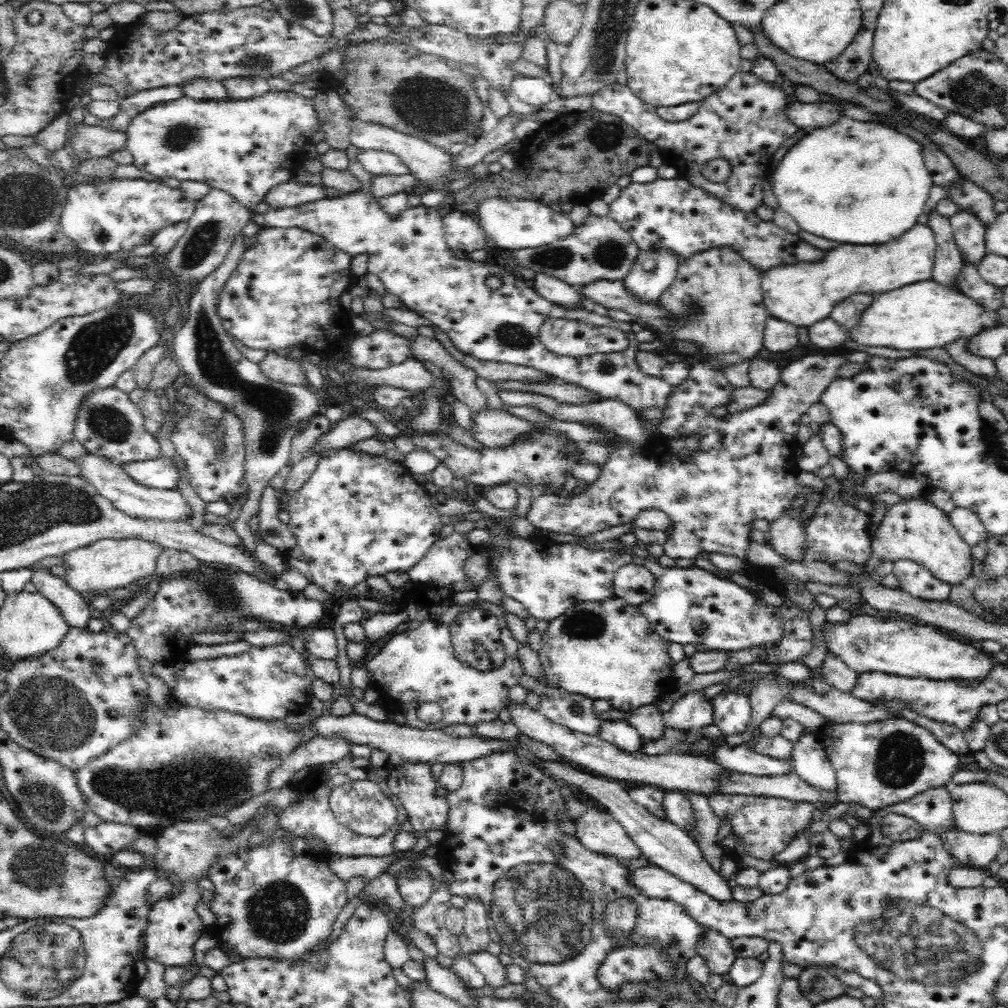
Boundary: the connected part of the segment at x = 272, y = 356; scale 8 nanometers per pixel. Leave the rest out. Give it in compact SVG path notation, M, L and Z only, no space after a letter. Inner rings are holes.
M269 351L259 362L262 374L273 381L280 381L287 385L308 387L308 380L300 363Z

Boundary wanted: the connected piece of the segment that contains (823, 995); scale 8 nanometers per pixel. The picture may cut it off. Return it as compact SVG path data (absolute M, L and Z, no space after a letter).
M818 967L803 969L797 981L800 992L814 1004L844 995L848 988L838 977Z

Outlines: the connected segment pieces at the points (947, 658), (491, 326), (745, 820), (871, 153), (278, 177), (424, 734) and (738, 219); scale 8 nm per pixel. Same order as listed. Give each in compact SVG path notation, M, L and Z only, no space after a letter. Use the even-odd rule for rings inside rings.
M854 613L848 622L824 622L822 632L825 636L828 652L835 654L837 658L858 674L866 672L887 672L887 674L904 675L909 678L928 678L936 681L960 681L984 682L992 674L993 667L999 663L994 658L985 653L982 649L977 650L971 644L964 644L960 640L951 638L950 635L943 634L933 626L915 625L901 619L874 617Z
M360 190L343 193L338 198L324 197L293 208L269 209L265 214L265 224L268 228L303 228L352 256L368 254L367 272L378 276L386 292L397 296L404 308L439 326L449 336L452 346L476 360L510 363L544 371L555 380L582 386L602 399L620 400L637 414L650 408L663 410L668 405L672 385L661 376L645 376L637 368L636 353L640 352L640 342L630 328L632 322L599 316L582 307L570 309L552 304L501 264L456 257L456 251L446 243L443 218L436 207L427 208L421 204L408 208L400 217L390 218L382 211L376 198ZM490 276L500 276L500 288L492 291L486 285L486 279ZM552 318L616 328L628 337L629 345L612 353L579 357L556 355L539 340L539 328L544 321Z
M716 794L707 796L714 814L720 820L728 820L736 840L742 840L746 854L758 860L771 860L792 844L799 834L812 824L812 802L796 802L792 799L774 798L768 795Z
M843 114L831 125L809 130L788 149L771 177L780 208L794 218L802 234L810 232L844 244L884 244L899 238L917 224L933 186L922 145L915 139L881 123L856 121Z
M270 90L264 94L264 96L258 96L251 98L250 100L194 100L186 96L177 98L170 102L156 103L154 106L144 109L142 112L136 114L135 117L131 118L129 127L126 130L127 142L126 149L132 153L134 158L134 164L138 169L146 171L148 174L152 174L158 177L158 180L169 181L169 182L180 182L180 181L198 181L205 182L210 188L216 188L222 190L230 197L238 200L239 204L246 207L248 210L253 212L254 208L264 202L264 196L268 194L270 188L278 186L285 182L290 181L293 175L297 173L301 164L296 162L296 148L300 146L298 138L302 138L301 144L305 144L311 140L312 134L321 128L321 122L317 118L316 111L314 110L314 103L312 98L303 97L294 91L274 91Z
M324 713L312 722L312 728L316 730L316 736L339 736L349 744L365 744L370 748L378 748L386 752L391 760L404 759L412 763L424 763L430 766L438 764L438 762L465 763L494 753L513 752L519 747L516 739L511 741L508 739L482 739L474 733L464 738L452 737L444 730L410 729L390 720L377 722L356 713L350 714L350 716L333 716Z
M676 177L672 180L657 178L654 182L648 184L632 184L624 187L617 200L614 200L610 206L609 217L615 221L622 230L628 232L628 235L634 239L640 251L667 249L672 252L682 264L686 258L691 258L694 254L707 252L712 248L729 247L735 250L737 254L748 265L759 270L760 273L767 272L776 266L786 266L786 264L798 264L798 262L820 262L826 252L806 244L800 240L798 235L779 228L772 221L762 221L756 213L748 213L739 210L731 204L725 203L724 199L717 198L714 194L705 192L702 188L693 186L690 181Z

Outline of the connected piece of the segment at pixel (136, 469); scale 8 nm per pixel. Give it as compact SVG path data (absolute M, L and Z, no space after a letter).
M163 455L152 460L120 464L120 467L136 483L162 490L174 490L180 476L182 476L174 460L170 460Z

